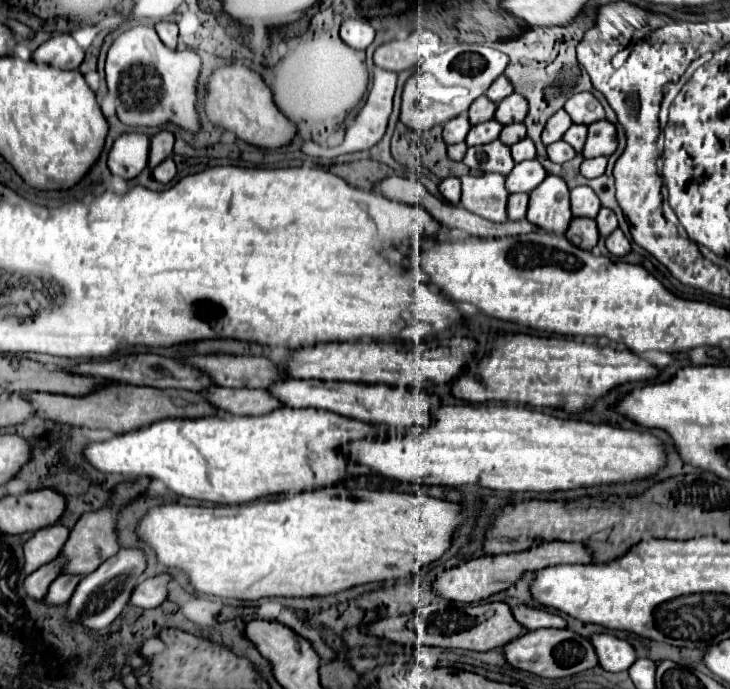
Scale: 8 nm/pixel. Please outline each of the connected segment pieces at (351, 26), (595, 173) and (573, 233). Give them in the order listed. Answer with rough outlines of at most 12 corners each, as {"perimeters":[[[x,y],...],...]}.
{"perimeters":[[[364,20],[342,22],[340,38],[358,50],[374,40],[374,28]],[[604,156],[584,160],[582,176],[598,178],[606,170]],[[572,218],[566,238],[582,250],[598,242],[594,220]]]}

